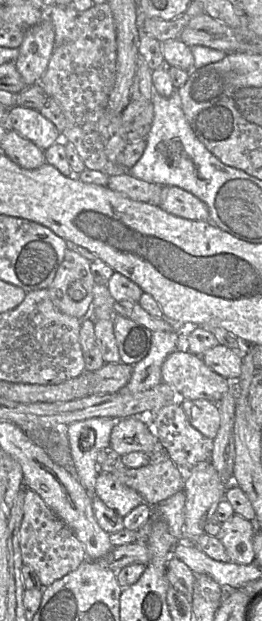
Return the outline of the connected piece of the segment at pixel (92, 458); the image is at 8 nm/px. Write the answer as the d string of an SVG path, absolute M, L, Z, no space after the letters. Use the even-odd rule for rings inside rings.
M94 417L75 421L64 428L72 455L76 478L88 490L91 501L95 496L95 485L99 468L98 454L108 449L112 429L119 419L110 417Z

